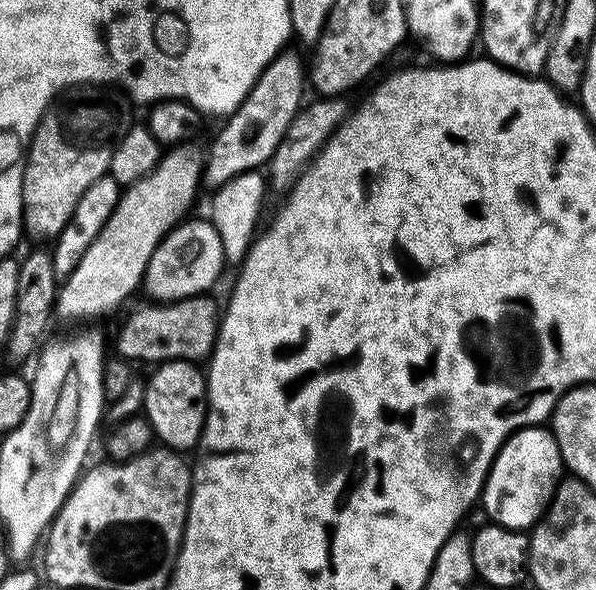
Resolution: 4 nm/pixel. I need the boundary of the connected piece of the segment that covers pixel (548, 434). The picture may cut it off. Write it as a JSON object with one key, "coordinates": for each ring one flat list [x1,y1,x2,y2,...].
{"coordinates":[[543,425,519,428,495,454,491,471,483,482,481,507,483,503,487,510,486,518,500,527,508,527,510,531,523,533,534,528,555,496,555,489,564,471,563,458,555,434,550,429]]}

